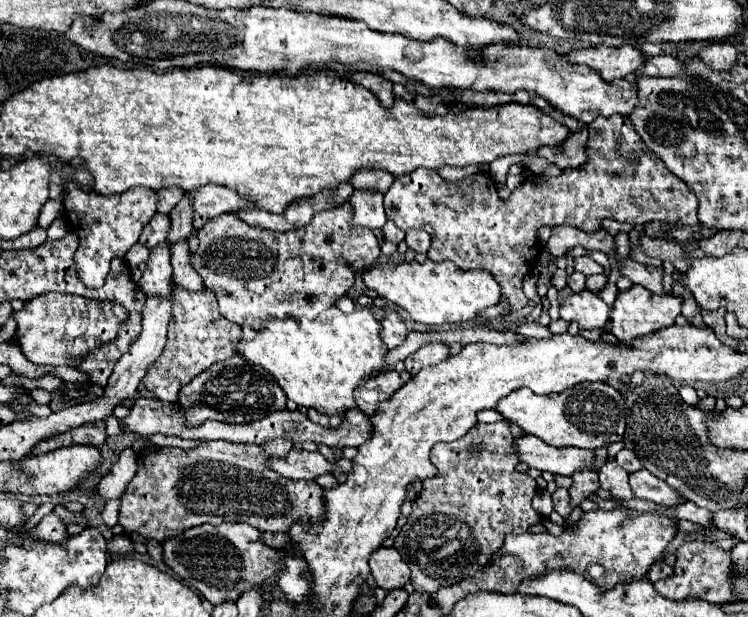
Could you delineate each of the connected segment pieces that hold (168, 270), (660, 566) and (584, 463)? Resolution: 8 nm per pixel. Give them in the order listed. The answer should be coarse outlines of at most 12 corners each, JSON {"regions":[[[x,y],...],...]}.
{"regions":[[[170,248],[150,250],[140,288],[146,296],[172,290]],[[664,562],[650,566],[646,578],[658,582],[672,574],[672,568]],[[536,436],[516,440],[530,468],[572,476],[590,468],[594,450],[554,448]]]}

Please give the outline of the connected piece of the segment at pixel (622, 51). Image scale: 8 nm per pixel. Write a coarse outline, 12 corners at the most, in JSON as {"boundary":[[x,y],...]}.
{"boundary":[[594,46],[564,58],[596,70],[606,82],[644,64],[634,46]]}

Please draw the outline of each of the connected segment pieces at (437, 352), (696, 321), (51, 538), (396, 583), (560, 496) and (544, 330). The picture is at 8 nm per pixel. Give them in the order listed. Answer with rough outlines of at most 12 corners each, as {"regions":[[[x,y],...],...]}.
{"regions":[[[430,342],[410,354],[404,364],[410,374],[448,358],[448,346]],[[674,272],[674,294],[684,298],[682,316],[694,326],[706,326],[692,294],[678,282]],[[54,512],[32,528],[30,536],[46,542],[68,538],[64,520]],[[380,548],[370,558],[376,584],[402,588],[408,564],[396,548]],[[566,488],[552,494],[554,510],[566,518],[572,512]],[[538,322],[508,328],[526,338],[550,338],[548,326]]]}

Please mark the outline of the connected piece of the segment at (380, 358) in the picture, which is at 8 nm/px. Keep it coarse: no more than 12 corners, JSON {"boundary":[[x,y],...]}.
{"boundary":[[368,308],[244,326],[236,352],[288,400],[354,406],[384,366]]}

